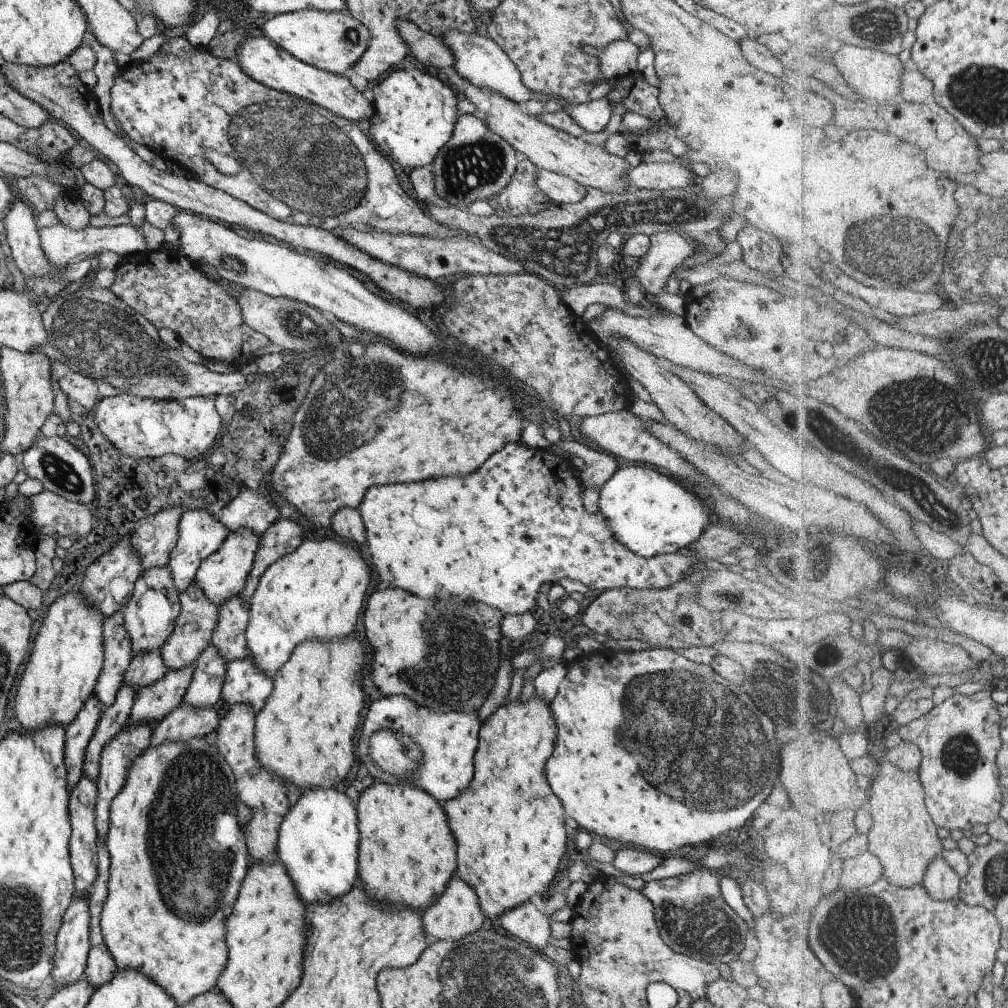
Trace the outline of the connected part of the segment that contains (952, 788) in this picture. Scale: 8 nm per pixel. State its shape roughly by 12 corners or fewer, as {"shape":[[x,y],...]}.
{"shape":[[992,687],[903,725],[937,826],[1004,808]]}

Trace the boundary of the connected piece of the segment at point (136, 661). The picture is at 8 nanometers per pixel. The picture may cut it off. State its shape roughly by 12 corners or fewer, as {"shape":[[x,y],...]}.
{"shape":[[159,649],[131,656],[122,684],[134,692],[168,668]]}

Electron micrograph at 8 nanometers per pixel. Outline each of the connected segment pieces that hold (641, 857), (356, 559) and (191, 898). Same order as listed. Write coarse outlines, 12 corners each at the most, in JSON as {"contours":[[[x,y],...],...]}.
{"contours":[[[623,848],[611,864],[637,877],[663,861],[649,851]],[[302,540],[248,601],[248,655],[271,677],[305,639],[355,632],[359,552]],[[215,744],[147,745],[109,807],[100,933],[180,1005],[245,868]]]}

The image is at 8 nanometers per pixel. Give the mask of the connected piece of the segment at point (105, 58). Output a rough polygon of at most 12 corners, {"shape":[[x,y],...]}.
{"shape":[[92,42],[91,68],[103,124],[119,137],[109,110],[110,88],[119,69],[114,52]]}

